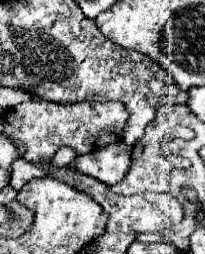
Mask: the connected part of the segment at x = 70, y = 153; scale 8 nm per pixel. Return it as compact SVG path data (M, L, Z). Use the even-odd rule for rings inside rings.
M61 147L55 157L53 157L53 163L59 167L59 165L71 165L75 161L77 153L71 149L71 147Z

